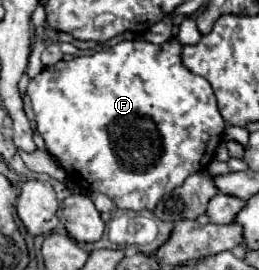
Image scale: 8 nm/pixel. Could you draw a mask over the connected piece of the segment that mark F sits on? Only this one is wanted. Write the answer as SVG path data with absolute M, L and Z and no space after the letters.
M175 37L163 45L139 39L121 41L95 55L45 67L27 87L37 131L47 151L77 185L111 197L119 209L153 211L159 199L181 185L185 177L207 169L223 139L225 121L217 109L213 89L207 79L183 65L181 49L183 45Z

